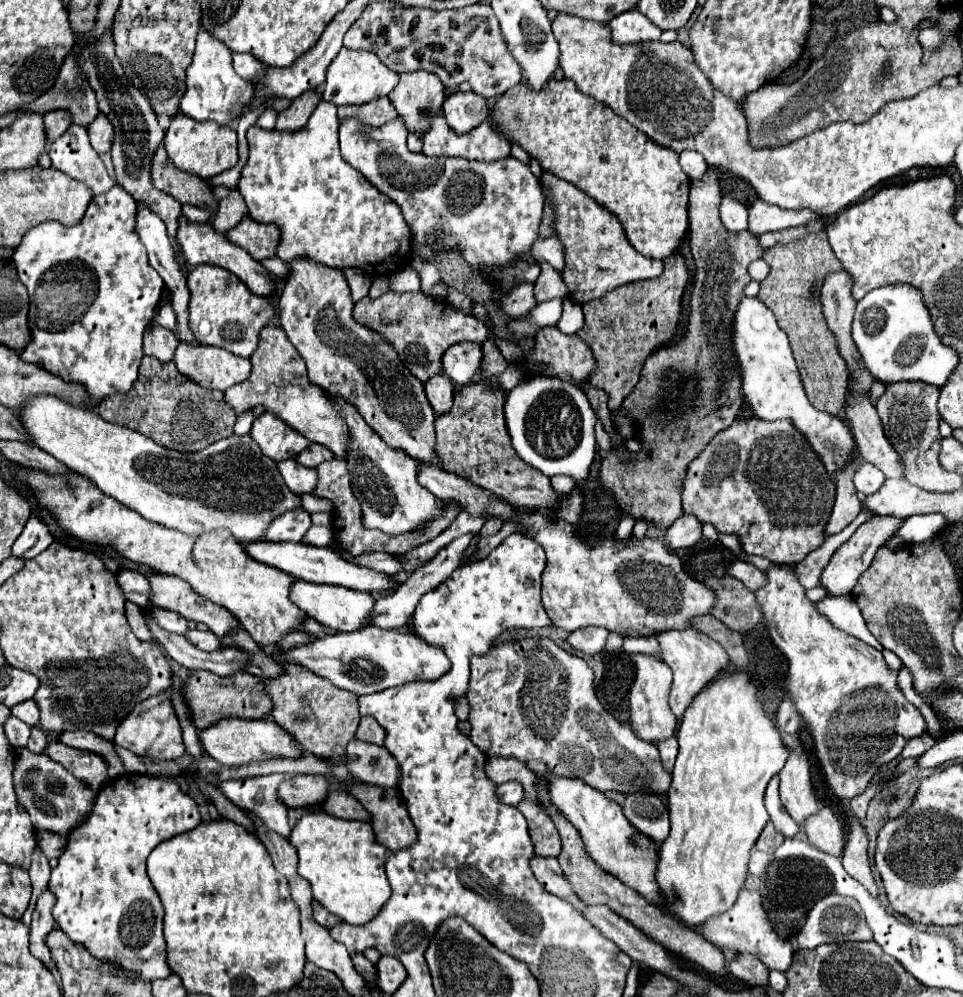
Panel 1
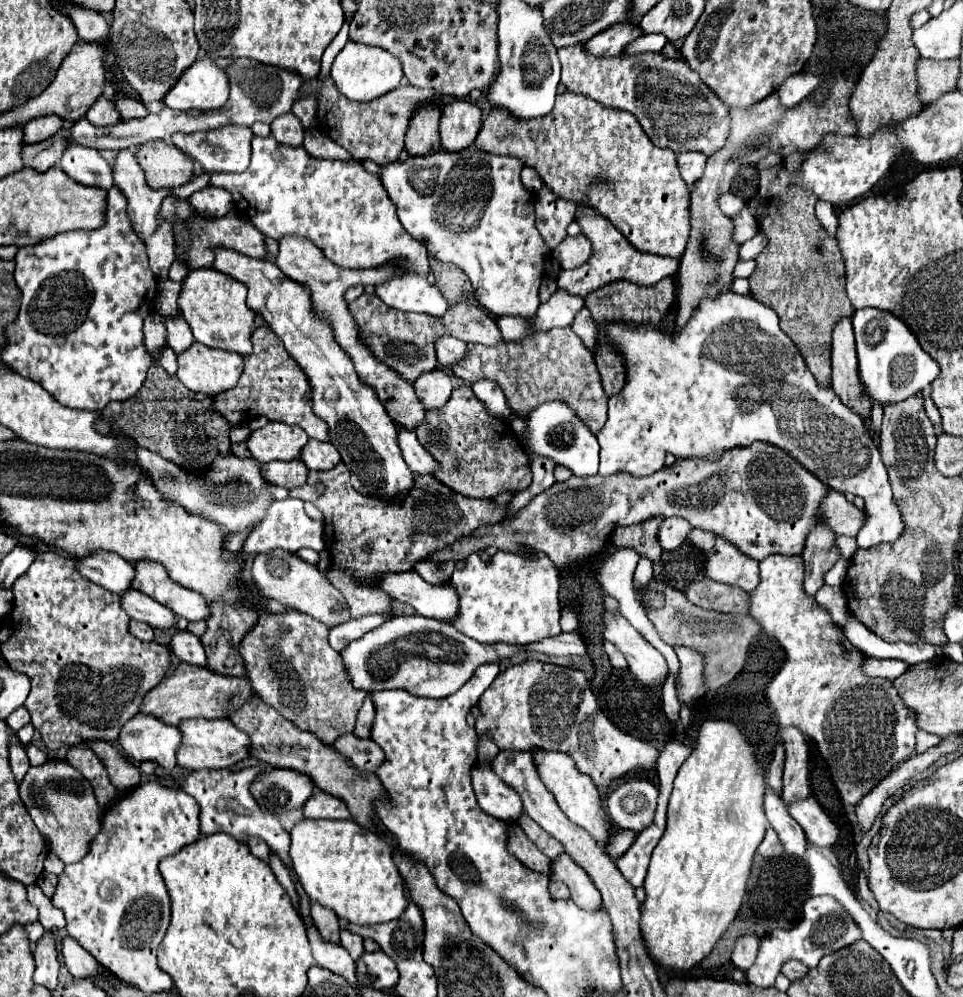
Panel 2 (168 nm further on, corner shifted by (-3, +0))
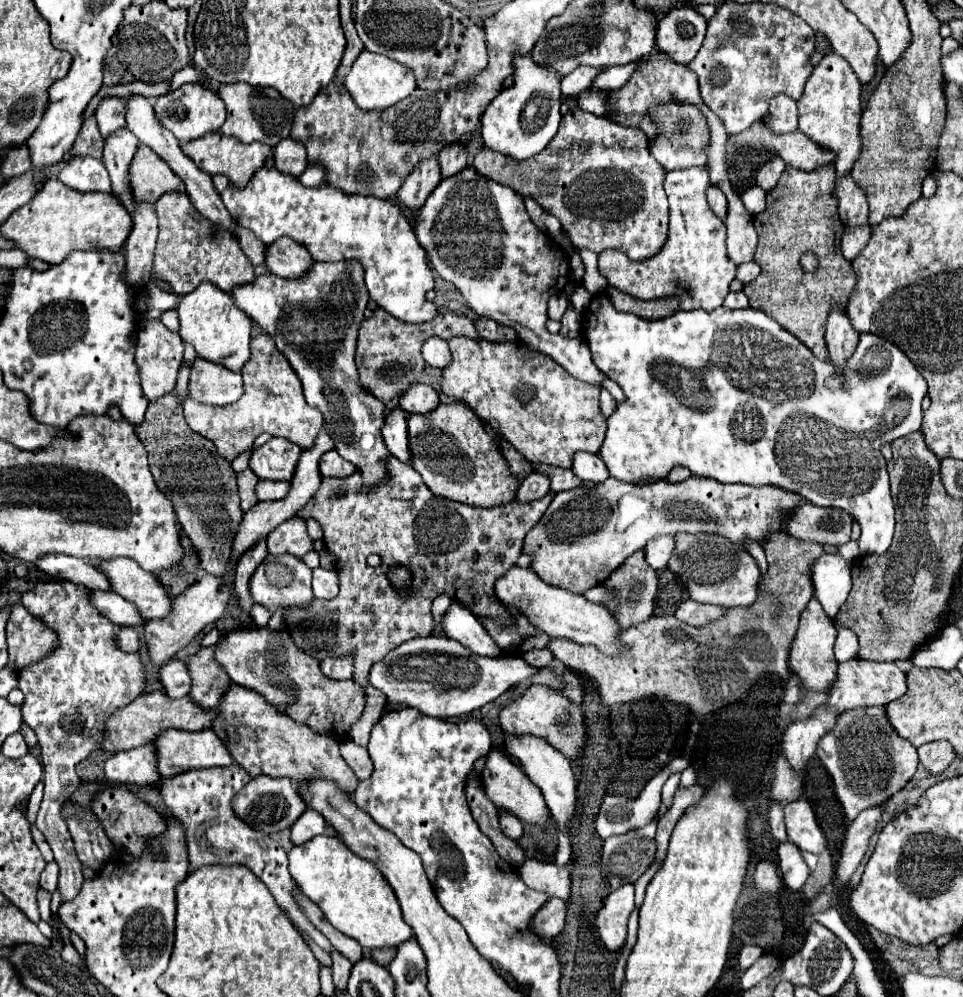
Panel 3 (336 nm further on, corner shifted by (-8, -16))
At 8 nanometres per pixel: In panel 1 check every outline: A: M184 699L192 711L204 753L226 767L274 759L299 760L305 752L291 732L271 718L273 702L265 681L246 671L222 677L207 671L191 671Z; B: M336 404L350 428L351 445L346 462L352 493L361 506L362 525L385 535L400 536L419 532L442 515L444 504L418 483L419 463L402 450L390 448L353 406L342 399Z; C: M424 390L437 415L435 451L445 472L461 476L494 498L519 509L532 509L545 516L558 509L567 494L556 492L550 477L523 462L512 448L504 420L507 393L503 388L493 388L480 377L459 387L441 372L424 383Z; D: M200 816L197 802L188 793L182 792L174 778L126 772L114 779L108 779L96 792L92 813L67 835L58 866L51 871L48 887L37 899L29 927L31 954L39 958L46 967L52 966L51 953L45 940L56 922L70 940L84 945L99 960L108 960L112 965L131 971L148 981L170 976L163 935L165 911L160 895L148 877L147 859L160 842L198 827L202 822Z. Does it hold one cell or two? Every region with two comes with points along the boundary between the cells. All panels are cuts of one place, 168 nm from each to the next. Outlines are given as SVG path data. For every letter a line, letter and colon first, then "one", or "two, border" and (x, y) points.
A: two, border (269, 716), (257, 719), (224, 717), (199, 730)
B: one
C: two, border (456, 386), (451, 407), (442, 415), (437, 416)
D: two, border (47, 888), (54, 896), (51, 916), (55, 921)

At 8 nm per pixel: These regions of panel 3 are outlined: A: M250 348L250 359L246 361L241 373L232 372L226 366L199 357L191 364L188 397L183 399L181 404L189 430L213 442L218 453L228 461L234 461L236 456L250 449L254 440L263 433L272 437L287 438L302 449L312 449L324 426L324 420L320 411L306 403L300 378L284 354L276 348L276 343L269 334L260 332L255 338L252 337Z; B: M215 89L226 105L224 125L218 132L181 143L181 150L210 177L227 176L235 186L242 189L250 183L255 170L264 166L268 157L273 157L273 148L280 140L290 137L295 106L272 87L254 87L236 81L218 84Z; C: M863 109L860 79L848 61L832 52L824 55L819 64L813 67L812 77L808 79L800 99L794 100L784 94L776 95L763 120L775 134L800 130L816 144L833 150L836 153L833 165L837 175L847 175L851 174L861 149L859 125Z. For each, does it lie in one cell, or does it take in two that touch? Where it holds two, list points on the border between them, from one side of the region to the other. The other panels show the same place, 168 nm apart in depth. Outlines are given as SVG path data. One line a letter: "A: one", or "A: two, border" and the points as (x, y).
A: two, border (241, 372), (241, 395), (229, 404), (214, 405), (201, 403), (188, 397)
B: two, border (218, 131), (220, 134), (232, 136), (242, 143), (259, 142), (272, 149)
C: two, border (797, 100), (798, 115), (799, 129)

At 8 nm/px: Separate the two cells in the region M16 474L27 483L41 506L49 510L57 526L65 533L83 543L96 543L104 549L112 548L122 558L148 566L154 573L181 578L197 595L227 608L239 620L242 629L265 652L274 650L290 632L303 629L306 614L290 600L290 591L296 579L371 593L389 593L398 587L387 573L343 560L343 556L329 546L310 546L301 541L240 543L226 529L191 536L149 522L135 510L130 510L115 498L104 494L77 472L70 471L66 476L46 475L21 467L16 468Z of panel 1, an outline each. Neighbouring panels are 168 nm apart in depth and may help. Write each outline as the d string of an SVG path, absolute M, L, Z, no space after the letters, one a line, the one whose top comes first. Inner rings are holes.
M21 467L16 468L16 474L27 483L28 488L34 492L35 498L41 506L49 510L57 526L62 528L65 533L74 539L83 541L83 543L96 543L104 549L112 548L122 558L148 566L153 569L154 573L174 575L181 578L189 584L189 587L193 588L193 591L197 592L197 595L227 608L231 615L239 620L242 629L246 630L256 645L265 652L274 650L274 647L290 632L303 629L302 624L306 620L306 614L290 600L290 591L297 578L248 556L245 543L240 543L230 531L220 529L200 534L200 536L191 536L176 529L165 528L163 525L149 522L135 510L130 510L115 498L104 494L86 477L77 472L70 471L69 475L66 476L46 475L46 473L37 472L37 470Z
M257 541L245 543L248 556L258 562L268 564L294 576L305 583L335 584L348 587L356 591L389 593L398 587L391 581L387 573L376 572L376 569L363 568L363 565L354 565L351 561L343 560L339 552L331 550L329 546L316 547L304 544L304 542L269 543L269 541Z

